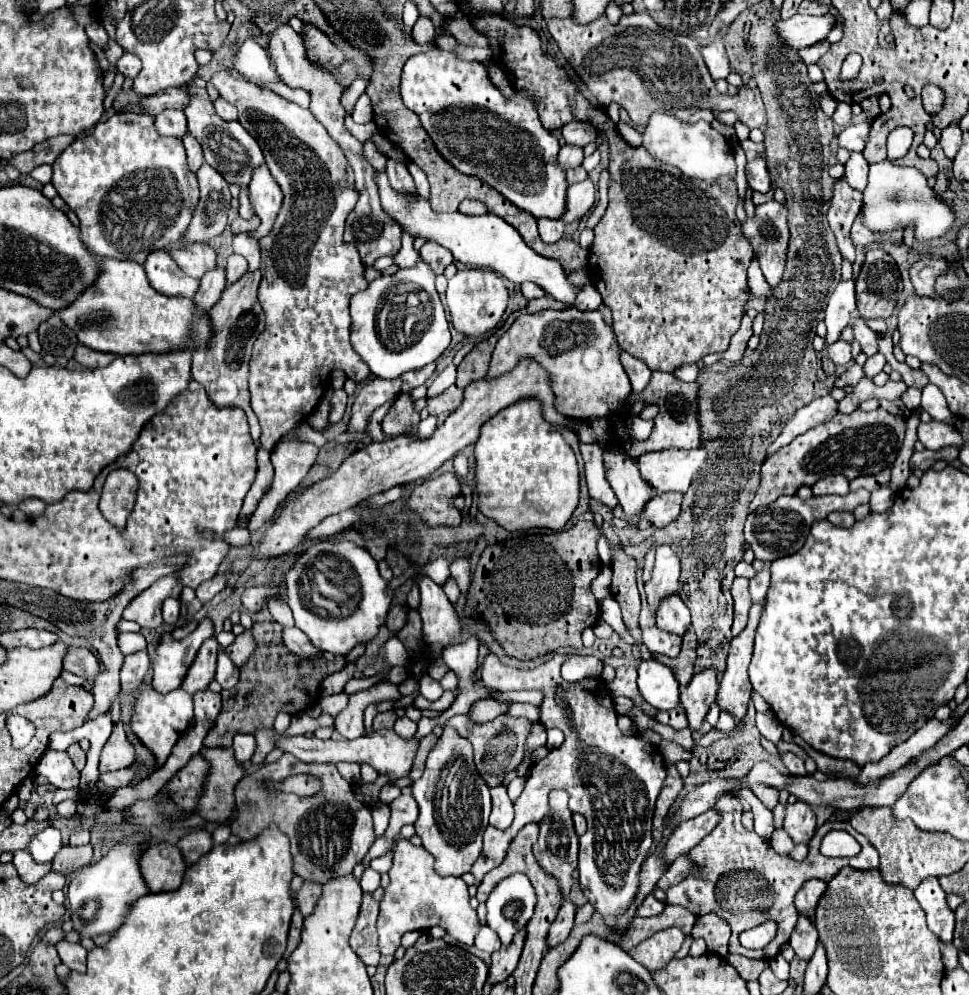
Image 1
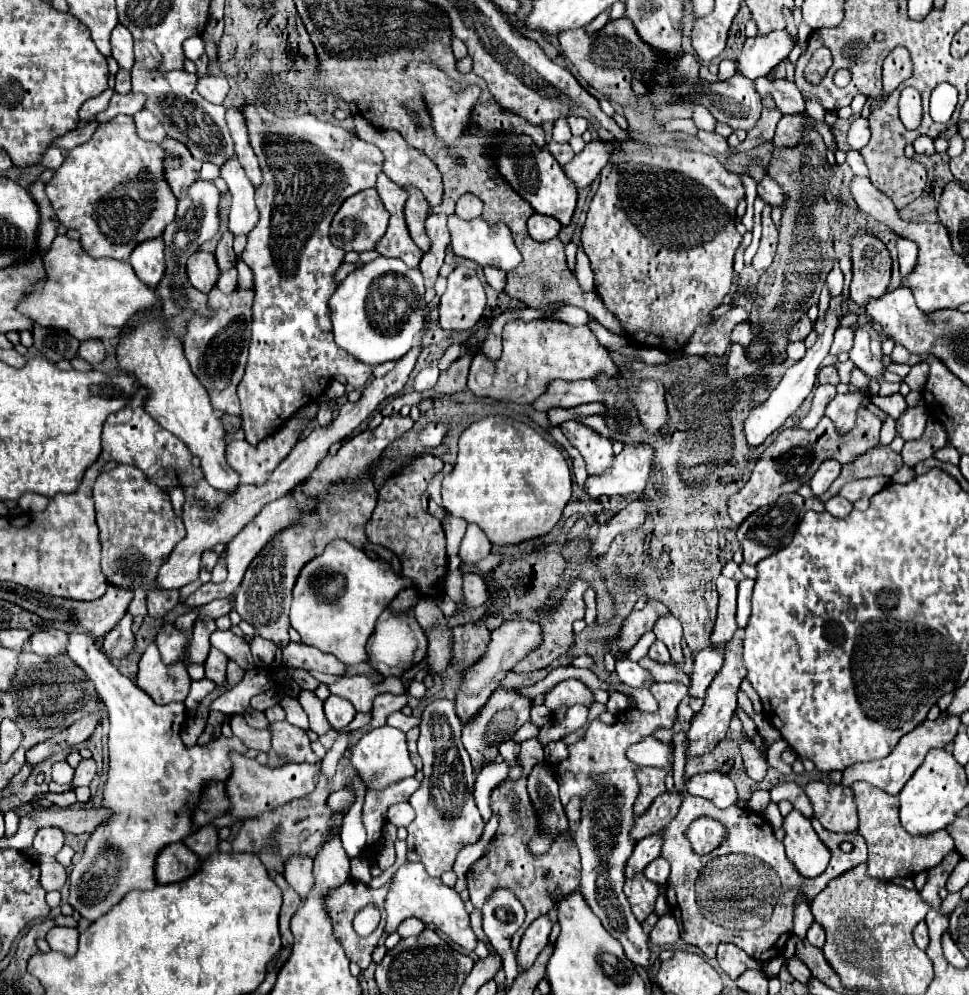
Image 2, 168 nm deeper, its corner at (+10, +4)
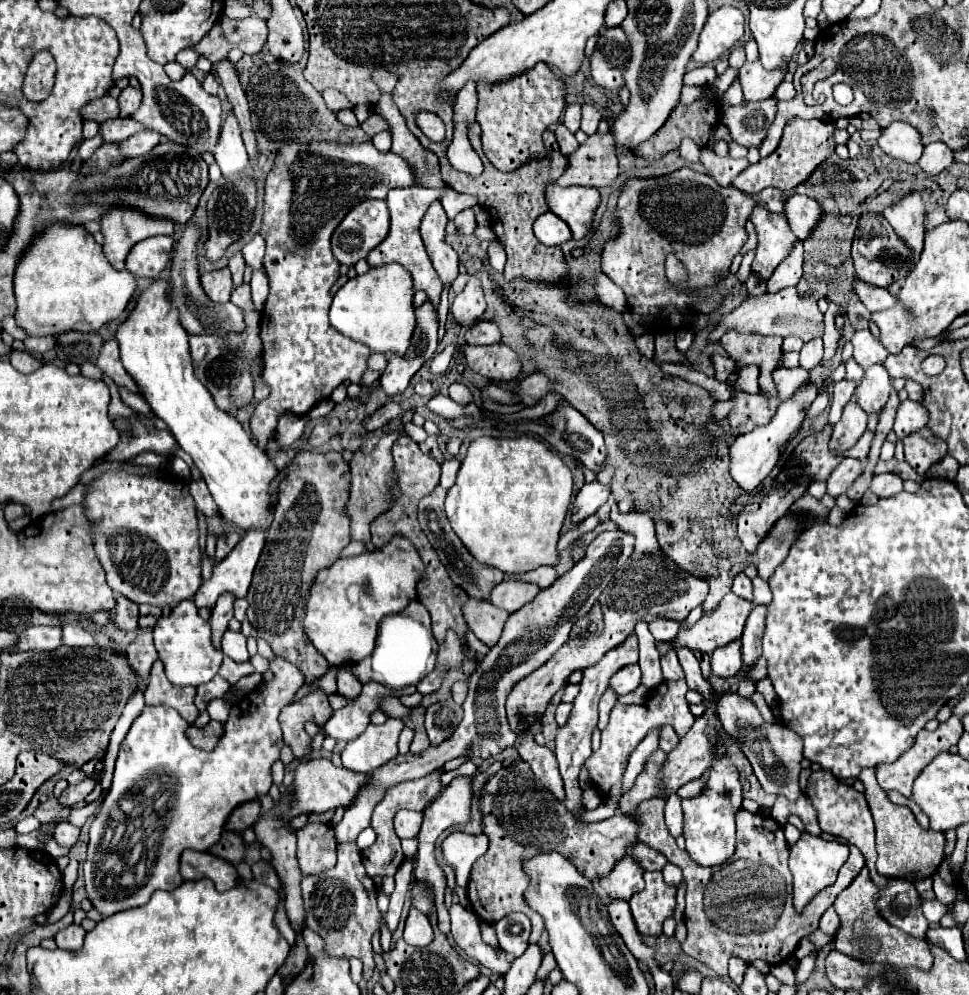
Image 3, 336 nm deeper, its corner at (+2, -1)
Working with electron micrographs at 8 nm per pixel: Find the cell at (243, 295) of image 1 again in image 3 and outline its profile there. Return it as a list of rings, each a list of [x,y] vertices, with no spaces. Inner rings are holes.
[[[244,311],[244,331],[230,335],[190,335],[190,353],[194,359],[196,377],[212,391],[216,405],[226,413],[236,413],[248,407],[254,399],[252,367],[260,363],[260,313]]]

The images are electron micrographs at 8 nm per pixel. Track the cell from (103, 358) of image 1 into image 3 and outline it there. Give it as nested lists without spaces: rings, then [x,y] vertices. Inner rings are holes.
[[[110,339],[110,341],[106,341],[106,343],[102,345],[102,351],[100,351],[98,359],[96,359],[96,365],[98,365],[116,385],[124,385],[126,389],[138,393],[138,391],[136,391],[136,383],[132,383],[130,375],[126,375],[122,363],[120,363],[116,339]]]

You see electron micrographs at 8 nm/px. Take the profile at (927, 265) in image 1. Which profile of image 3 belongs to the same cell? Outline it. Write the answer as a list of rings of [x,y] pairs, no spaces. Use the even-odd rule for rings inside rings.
[[[910,193],[900,203],[888,207],[884,211],[884,219],[894,227],[896,235],[908,245],[912,251],[912,261],[916,261],[922,253],[924,241],[924,203],[918,193]]]

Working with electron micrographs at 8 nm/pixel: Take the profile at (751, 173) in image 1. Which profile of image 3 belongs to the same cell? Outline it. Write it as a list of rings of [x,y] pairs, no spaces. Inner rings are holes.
[[[790,193],[784,199],[784,215],[792,233],[798,239],[804,239],[808,237],[808,231],[812,231],[812,227],[816,225],[816,219],[820,219],[820,205],[806,195]]]

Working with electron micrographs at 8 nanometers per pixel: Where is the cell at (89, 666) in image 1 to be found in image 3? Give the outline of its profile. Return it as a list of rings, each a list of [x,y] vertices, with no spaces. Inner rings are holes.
[[[28,627],[20,635],[20,651],[54,651],[62,645],[60,627]]]

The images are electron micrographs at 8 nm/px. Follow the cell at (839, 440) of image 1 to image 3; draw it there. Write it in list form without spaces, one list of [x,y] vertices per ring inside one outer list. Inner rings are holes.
[[[826,425],[822,431],[804,437],[804,439],[796,445],[796,449],[792,451],[792,455],[786,459],[784,467],[780,469],[778,477],[776,477],[774,483],[772,483],[772,489],[764,495],[764,499],[762,499],[760,503],[744,505],[742,511],[738,513],[738,537],[740,537],[740,541],[744,543],[744,547],[746,547],[750,553],[754,553],[754,549],[756,549],[758,543],[760,543],[760,539],[768,533],[768,527],[772,527],[772,523],[774,523],[776,519],[780,519],[780,515],[784,515],[784,513],[794,505],[794,501],[798,501],[798,499],[806,493],[806,489],[808,489],[808,485],[810,485],[812,481],[826,481],[828,475],[832,473],[832,469],[834,469],[844,457],[854,457],[854,459],[864,461],[864,459],[868,457],[868,451],[870,451],[870,445],[872,445],[874,435],[876,435],[876,431],[866,429],[866,433],[858,439],[858,443],[856,443],[852,449],[840,453],[840,455],[836,455],[836,453],[828,447],[830,437],[832,437],[832,425]]]

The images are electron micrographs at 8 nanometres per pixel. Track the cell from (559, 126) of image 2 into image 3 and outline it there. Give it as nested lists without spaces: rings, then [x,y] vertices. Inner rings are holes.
[[[580,103],[568,105],[566,113],[564,113],[564,125],[568,127],[568,131],[576,133],[580,129]]]

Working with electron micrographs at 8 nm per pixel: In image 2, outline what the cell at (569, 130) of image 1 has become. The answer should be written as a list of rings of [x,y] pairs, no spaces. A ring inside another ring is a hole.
[[[570,116],[568,124],[570,124],[574,136],[582,136],[586,132],[586,128],[588,128],[588,120],[586,118],[578,118],[578,116]]]

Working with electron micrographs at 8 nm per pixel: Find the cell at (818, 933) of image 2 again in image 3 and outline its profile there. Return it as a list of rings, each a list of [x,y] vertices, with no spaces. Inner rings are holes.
[[[830,907],[830,909],[822,915],[822,919],[820,919],[820,931],[826,933],[828,937],[834,937],[834,933],[838,931],[838,927],[840,927],[840,919],[838,919],[834,907]]]

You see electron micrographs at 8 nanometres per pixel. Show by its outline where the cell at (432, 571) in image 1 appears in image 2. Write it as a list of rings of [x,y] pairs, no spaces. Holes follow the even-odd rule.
[[[468,526],[464,538],[462,538],[462,546],[460,546],[460,556],[464,564],[476,564],[480,560],[484,560],[492,550],[492,544],[488,542],[486,534],[478,528],[478,526]]]

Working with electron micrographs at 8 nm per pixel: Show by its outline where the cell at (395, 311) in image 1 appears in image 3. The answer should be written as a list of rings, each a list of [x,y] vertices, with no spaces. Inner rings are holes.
[[[388,263],[384,267],[372,267],[368,273],[356,275],[354,279],[348,279],[338,289],[330,307],[330,323],[336,331],[352,341],[364,343],[374,353],[396,353],[404,357],[416,329],[414,311],[412,273],[400,263]]]

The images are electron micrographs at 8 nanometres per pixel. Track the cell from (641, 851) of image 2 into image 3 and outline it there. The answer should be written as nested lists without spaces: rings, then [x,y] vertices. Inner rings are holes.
[[[624,857],[620,859],[620,863],[616,863],[614,871],[608,877],[600,879],[600,885],[608,893],[608,897],[630,899],[632,893],[644,887],[642,875],[644,875],[644,869],[640,867],[640,863],[634,857]]]

